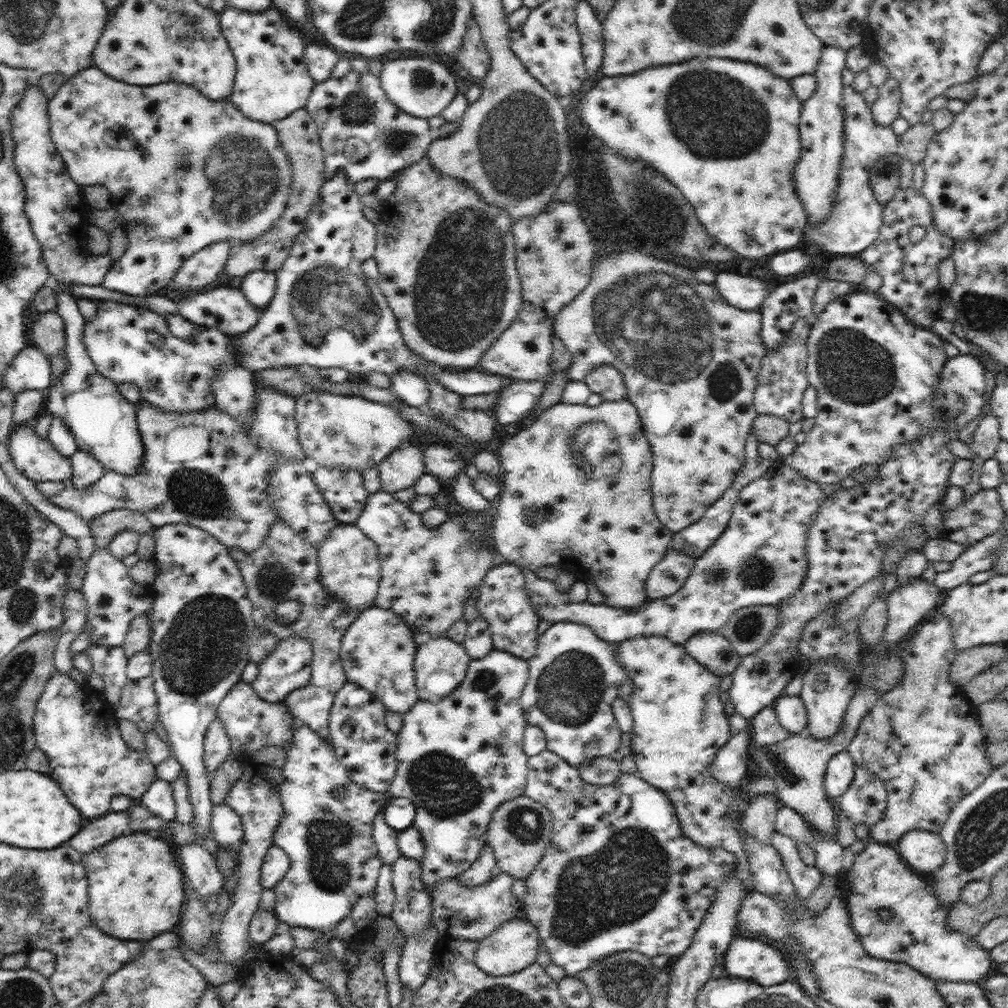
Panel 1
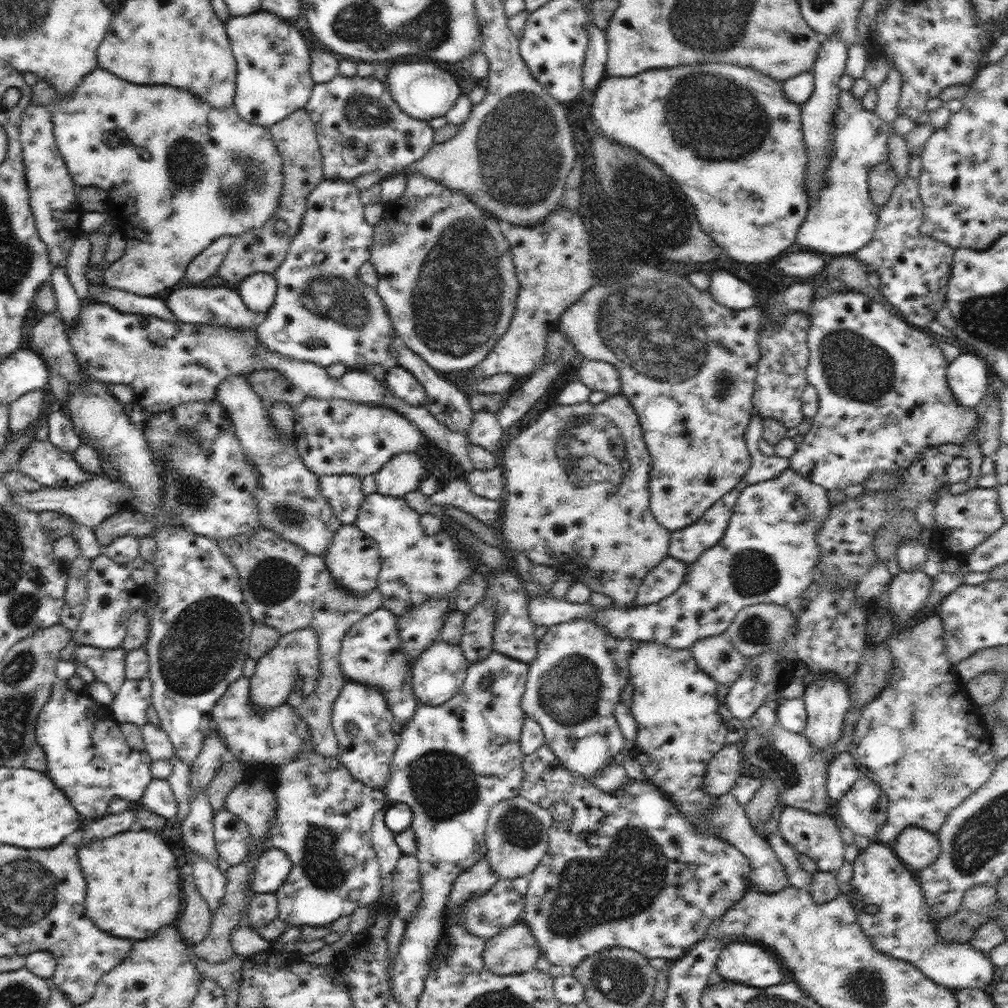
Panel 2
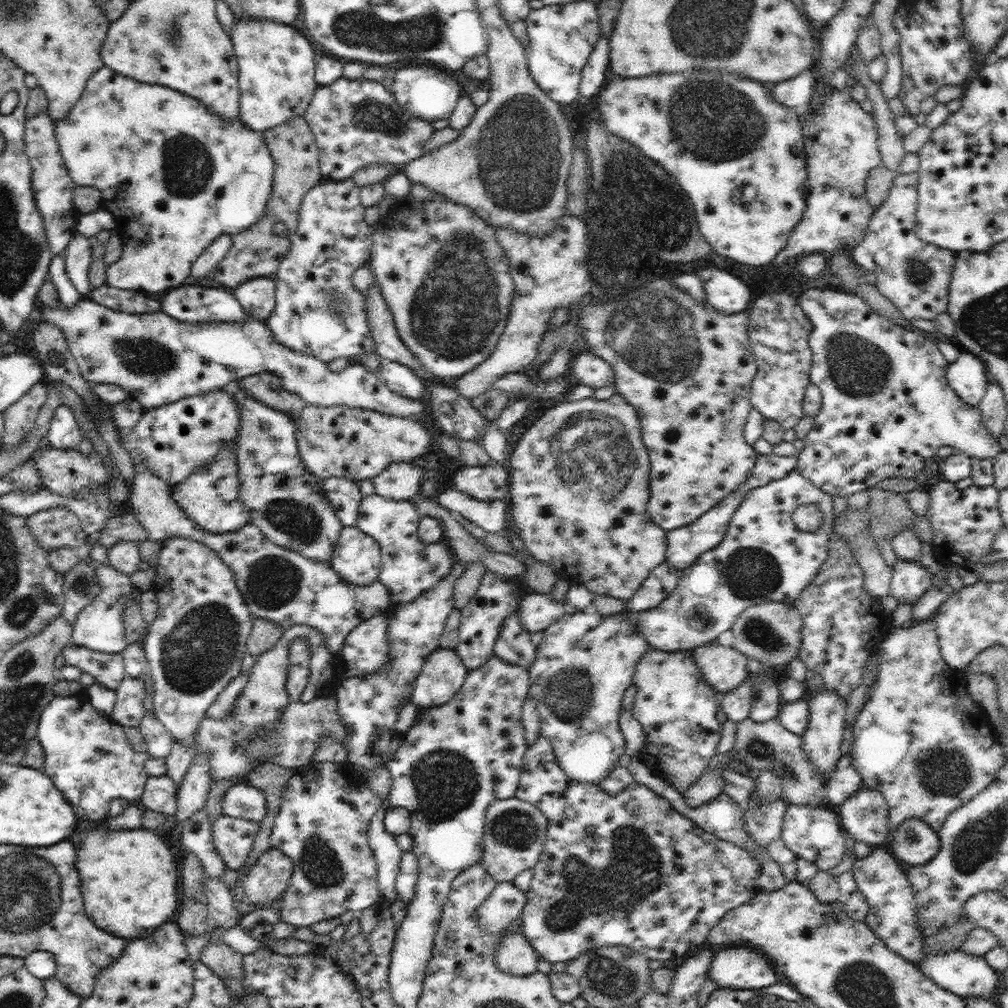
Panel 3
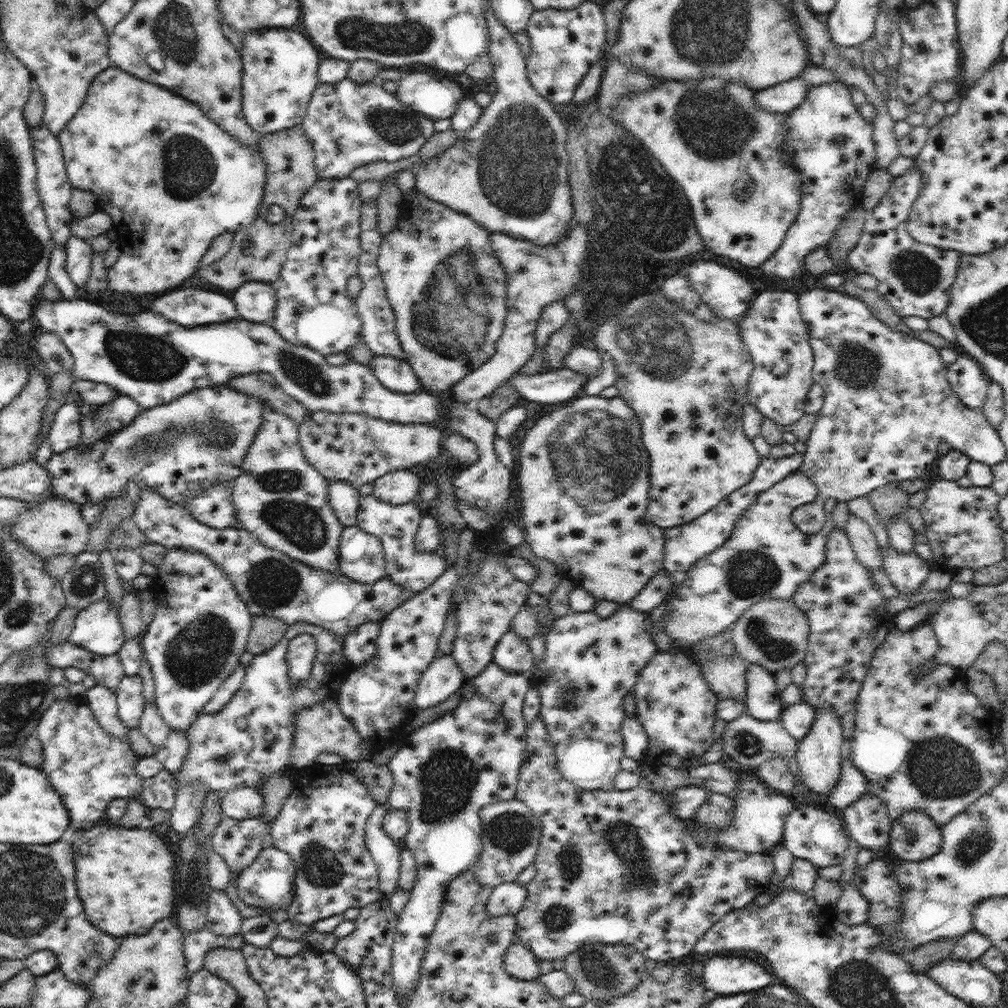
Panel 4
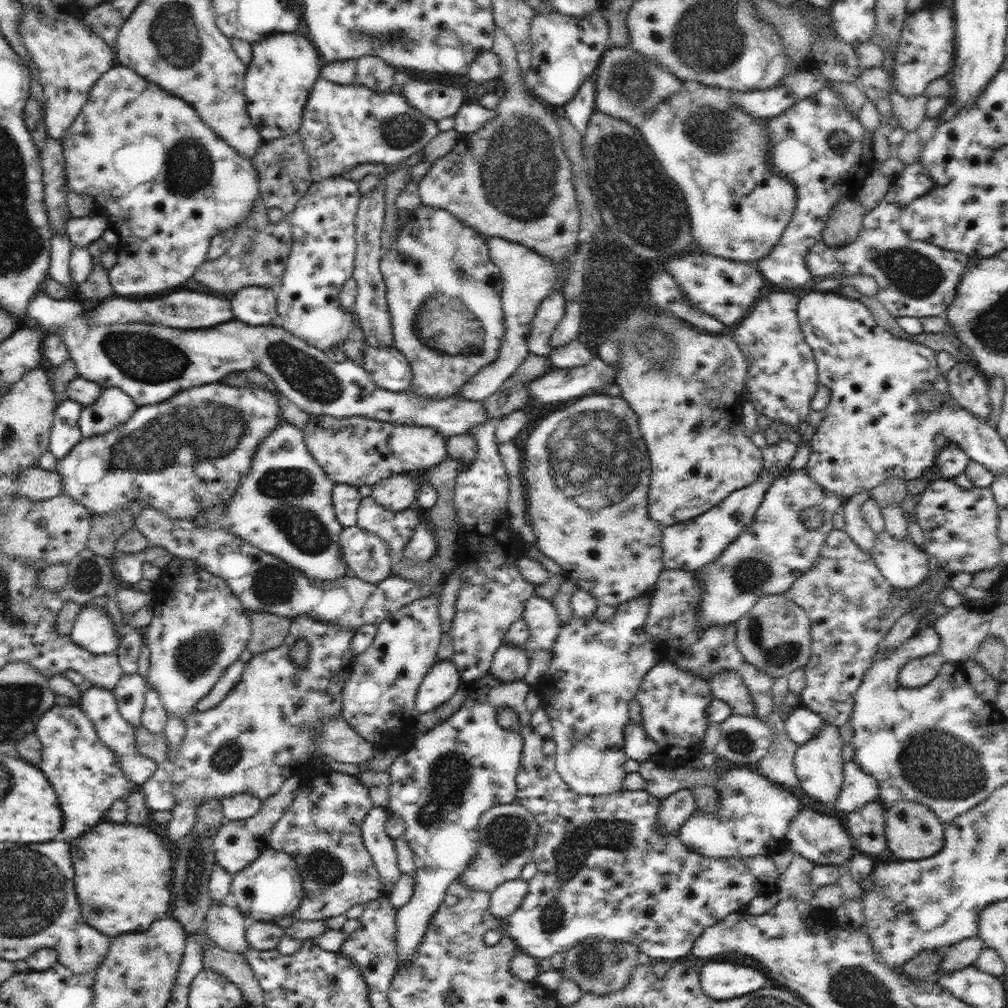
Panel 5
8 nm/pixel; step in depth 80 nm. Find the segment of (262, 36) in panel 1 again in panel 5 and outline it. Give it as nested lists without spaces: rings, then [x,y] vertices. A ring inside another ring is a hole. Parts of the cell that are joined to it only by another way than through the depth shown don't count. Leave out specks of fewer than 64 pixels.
[[[298,31],[275,33],[252,43],[252,61],[245,72],[246,111],[266,141],[299,132],[310,91],[320,77],[322,56]]]

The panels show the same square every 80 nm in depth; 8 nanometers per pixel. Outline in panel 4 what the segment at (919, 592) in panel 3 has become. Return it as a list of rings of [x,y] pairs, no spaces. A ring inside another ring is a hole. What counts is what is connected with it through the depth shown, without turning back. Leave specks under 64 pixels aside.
[[[888,547],[879,551],[886,575],[902,597],[918,592],[933,568],[915,550],[903,553]]]

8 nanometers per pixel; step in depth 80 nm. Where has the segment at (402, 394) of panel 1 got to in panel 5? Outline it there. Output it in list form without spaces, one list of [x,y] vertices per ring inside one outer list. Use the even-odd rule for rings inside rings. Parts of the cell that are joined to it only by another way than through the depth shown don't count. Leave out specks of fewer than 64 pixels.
[[[394,347],[363,348],[363,367],[384,390],[402,392],[411,388],[413,374],[409,360]]]

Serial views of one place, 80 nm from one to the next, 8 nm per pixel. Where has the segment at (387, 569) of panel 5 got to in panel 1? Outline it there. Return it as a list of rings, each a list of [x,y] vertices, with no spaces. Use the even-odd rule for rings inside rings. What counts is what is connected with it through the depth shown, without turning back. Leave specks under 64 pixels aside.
[[[338,523],[318,546],[319,580],[322,588],[346,606],[372,606],[381,580],[377,544],[354,523]]]

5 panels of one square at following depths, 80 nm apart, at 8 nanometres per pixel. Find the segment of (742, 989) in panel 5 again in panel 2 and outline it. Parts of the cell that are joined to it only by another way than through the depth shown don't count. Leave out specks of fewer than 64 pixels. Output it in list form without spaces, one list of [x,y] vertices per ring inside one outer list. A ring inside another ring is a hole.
[[[728,944],[720,952],[716,965],[714,972],[722,976],[724,981],[758,988],[788,982],[786,968],[778,961],[778,957],[759,944]]]

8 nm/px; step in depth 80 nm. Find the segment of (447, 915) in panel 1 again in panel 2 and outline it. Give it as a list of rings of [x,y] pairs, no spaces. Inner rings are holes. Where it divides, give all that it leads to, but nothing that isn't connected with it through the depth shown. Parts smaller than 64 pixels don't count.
[[[499,878],[488,892],[473,898],[463,906],[460,920],[466,928],[466,932],[488,940],[521,920],[521,916],[524,914],[525,899],[525,896],[514,888],[513,881]]]

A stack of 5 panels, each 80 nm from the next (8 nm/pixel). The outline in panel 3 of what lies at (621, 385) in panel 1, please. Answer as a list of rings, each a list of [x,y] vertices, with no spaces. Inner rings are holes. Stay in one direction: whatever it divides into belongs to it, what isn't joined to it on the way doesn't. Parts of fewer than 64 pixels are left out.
[[[582,351],[574,354],[570,364],[570,372],[580,383],[592,388],[614,386],[615,378],[612,367],[603,358],[592,351]]]

